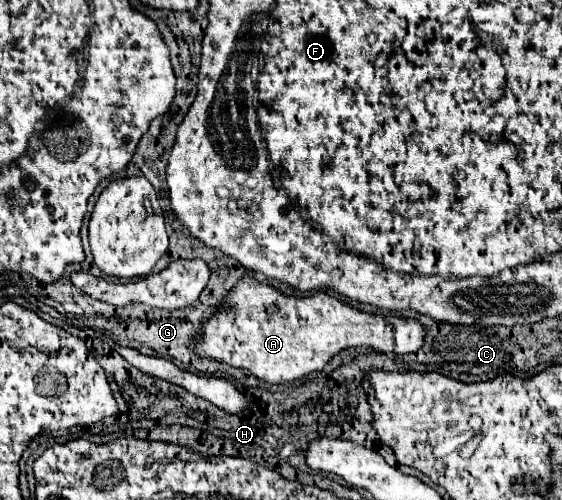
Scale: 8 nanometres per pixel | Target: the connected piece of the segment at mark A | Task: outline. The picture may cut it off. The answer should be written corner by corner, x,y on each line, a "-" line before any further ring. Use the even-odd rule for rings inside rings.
244,276
228,292
222,306
224,306
224,310
214,314
206,322
206,326
202,330
202,340
198,340
194,344
194,352
200,356
212,356
220,362
228,362
230,366
236,366
236,368
246,368
256,378
260,378
264,382
274,382
274,384
292,382
292,380
298,380
310,372
318,372
342,350
366,346
376,352
408,354
408,352
416,352
422,346
422,338
424,338
424,328
416,320
404,320
404,318
396,318
396,316
388,316
388,318
368,316
366,312
354,310
354,308
342,304
336,296
330,296
326,292
316,292
312,296
284,296
280,290
276,290
268,284
256,282
252,276

